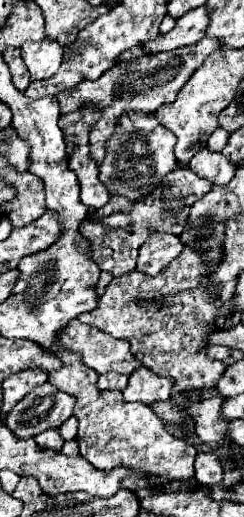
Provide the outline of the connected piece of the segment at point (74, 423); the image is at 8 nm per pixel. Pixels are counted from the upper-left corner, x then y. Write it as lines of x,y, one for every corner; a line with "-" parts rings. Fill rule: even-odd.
72,416
72,418
68,418
60,428
58,428
58,432
60,432
60,436
64,438
64,440
74,440
76,438
76,432
78,432
78,420

